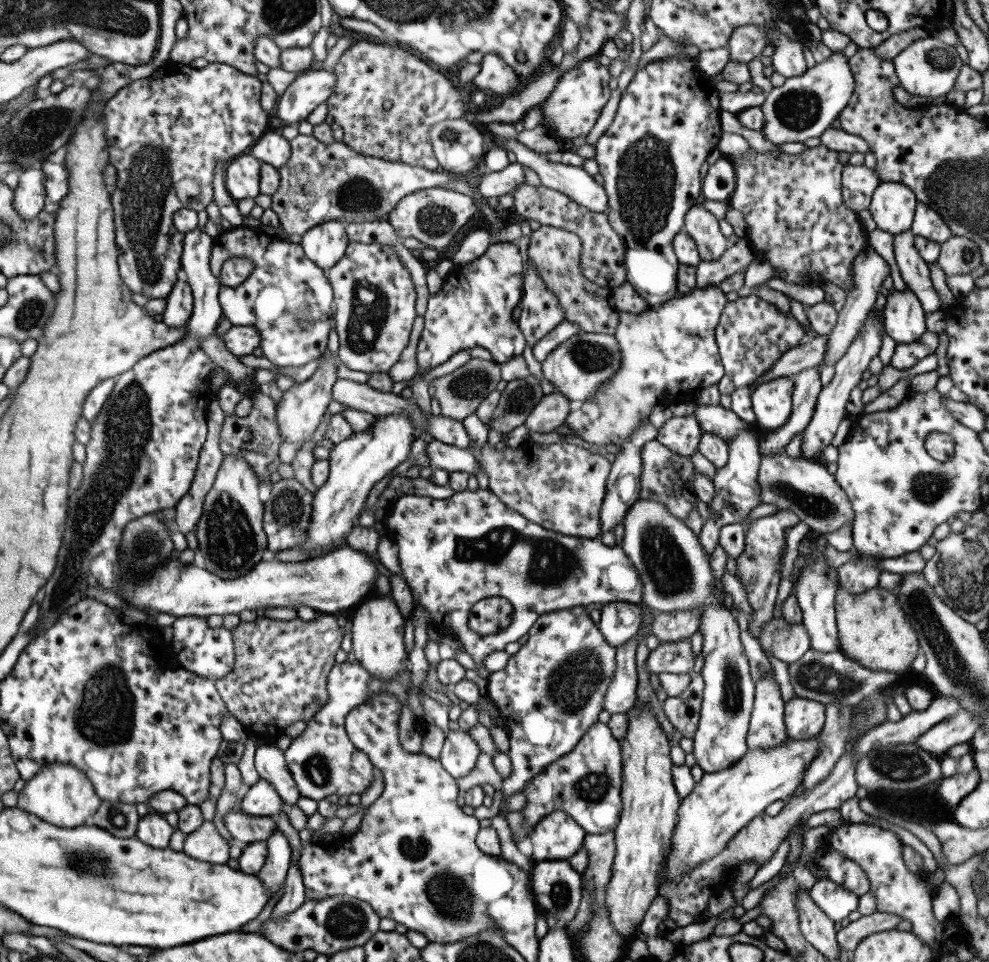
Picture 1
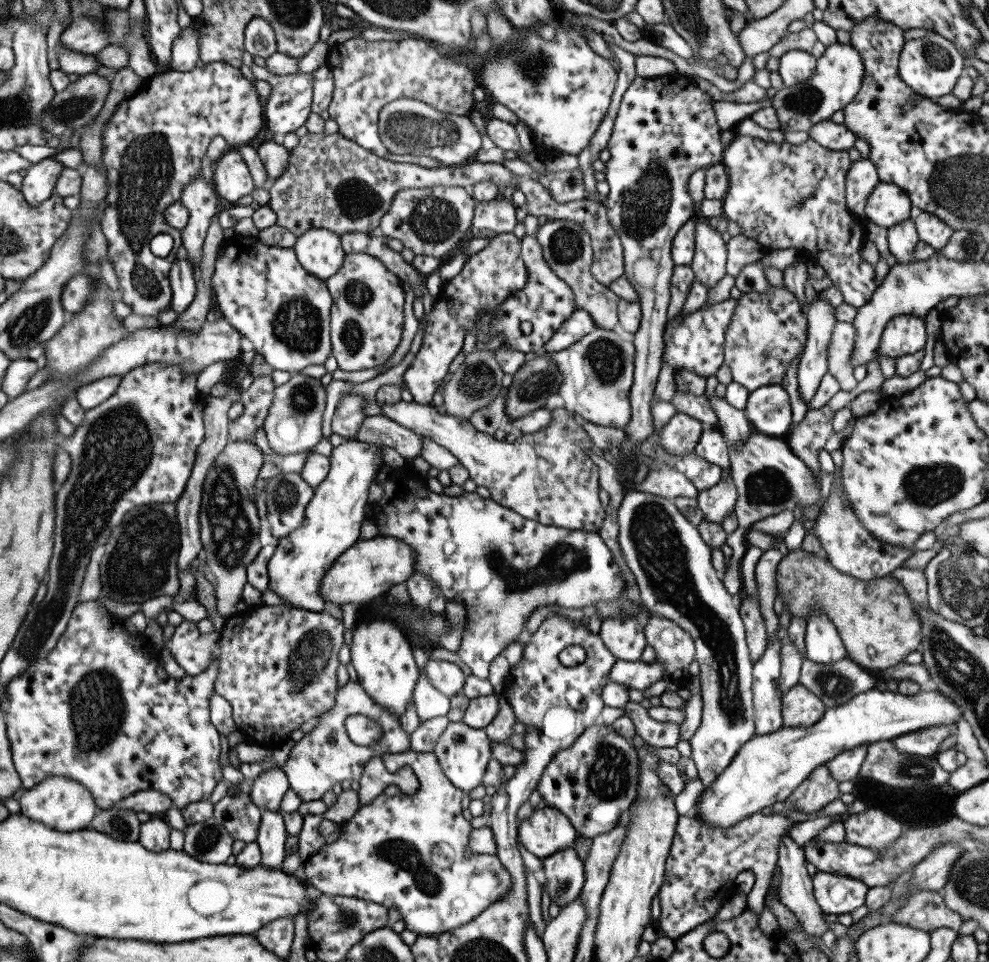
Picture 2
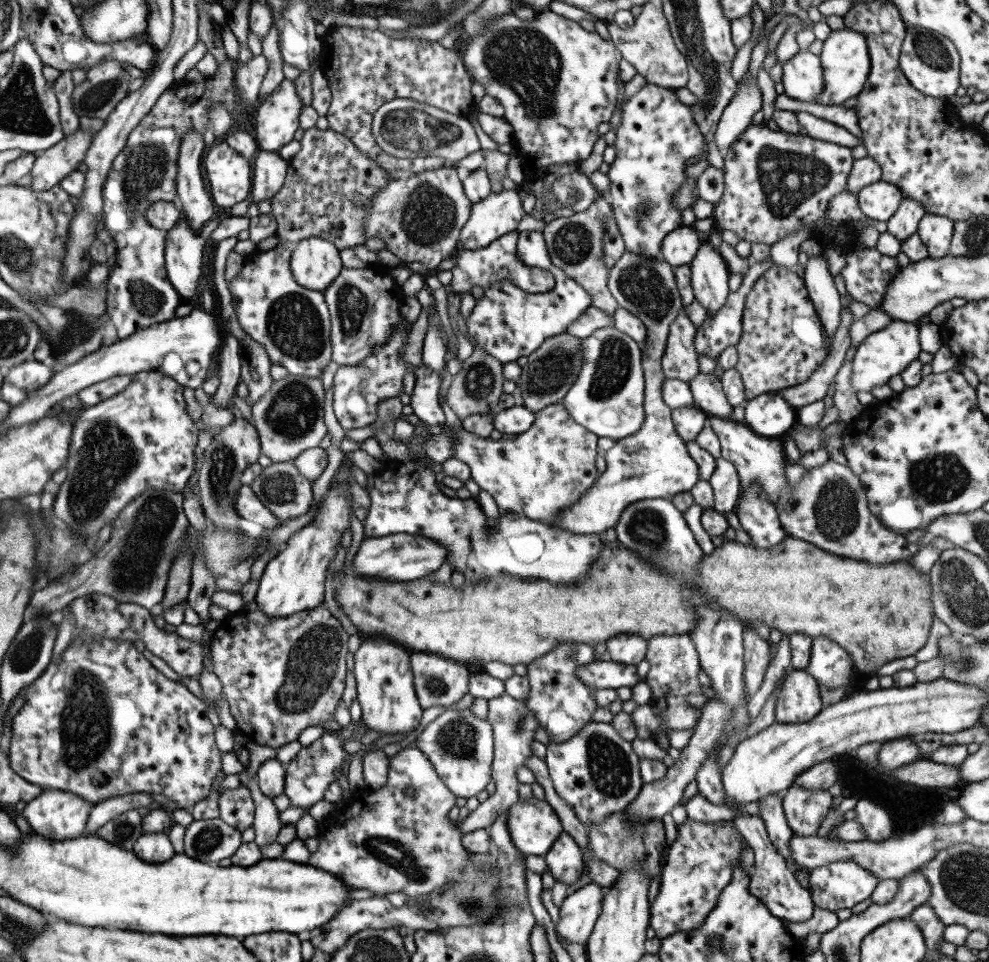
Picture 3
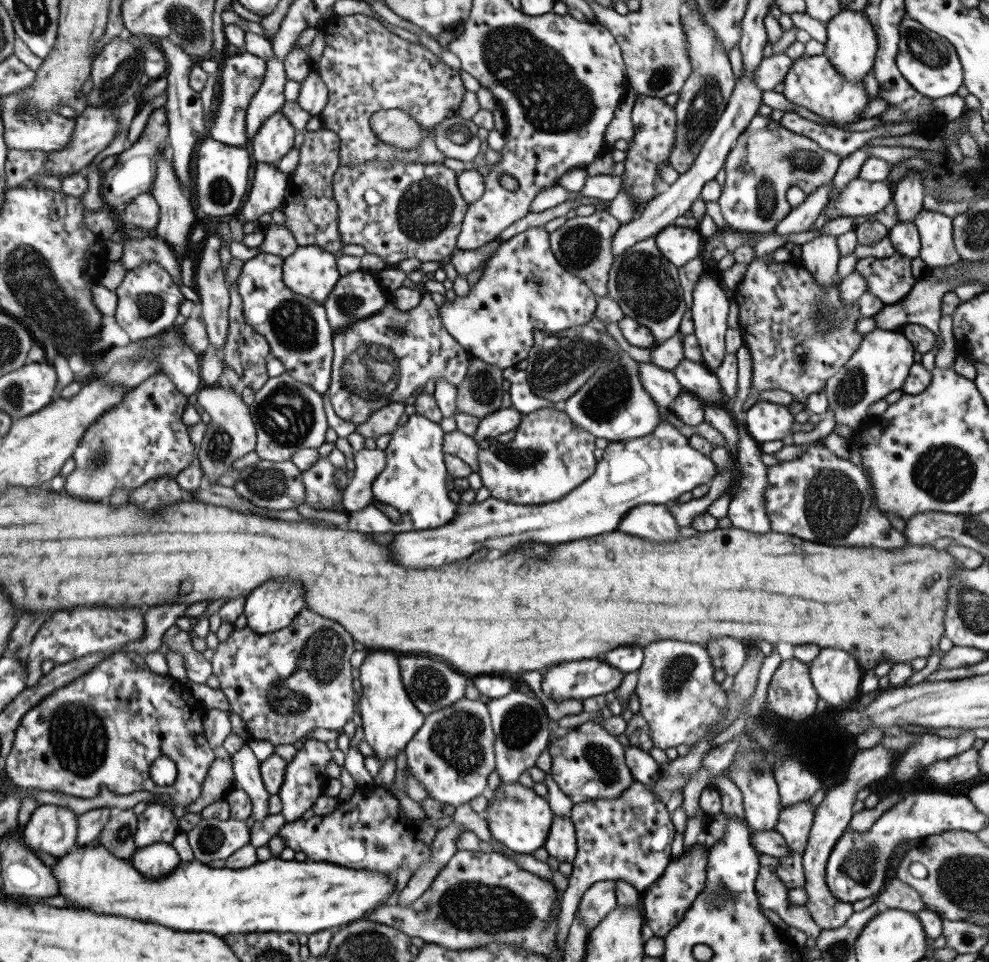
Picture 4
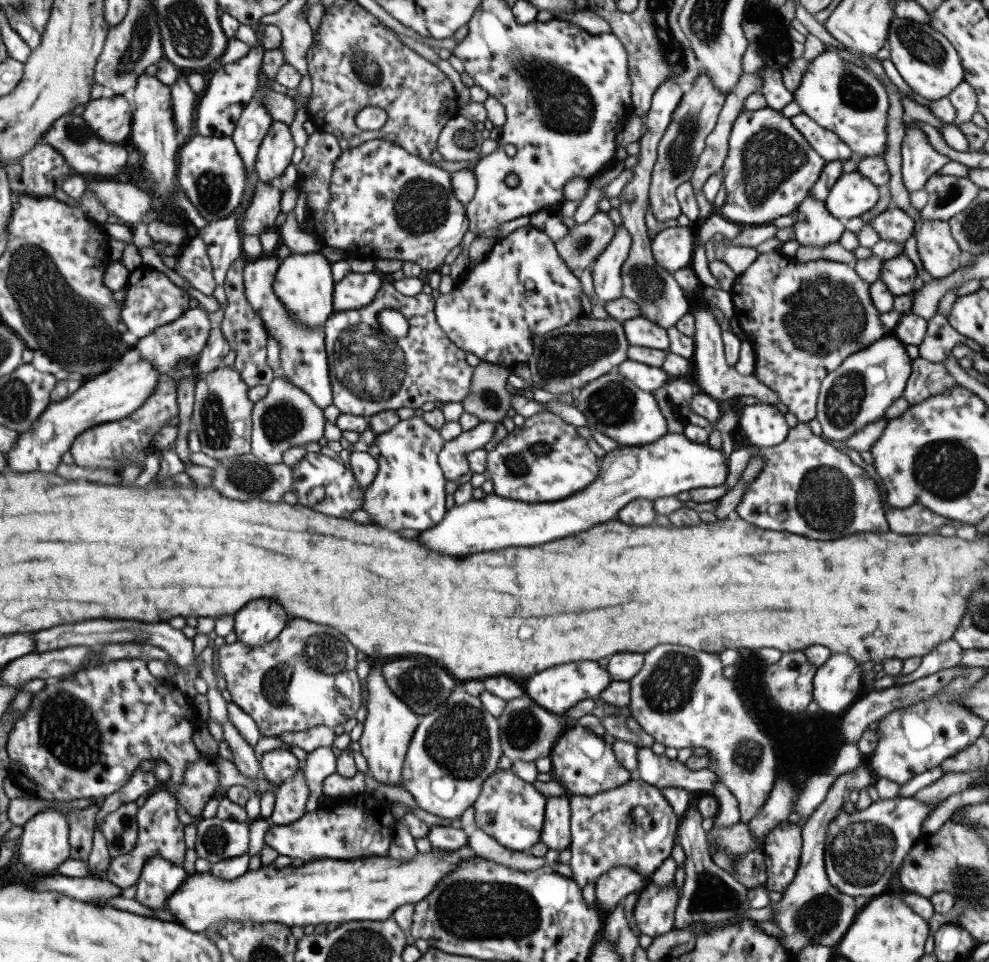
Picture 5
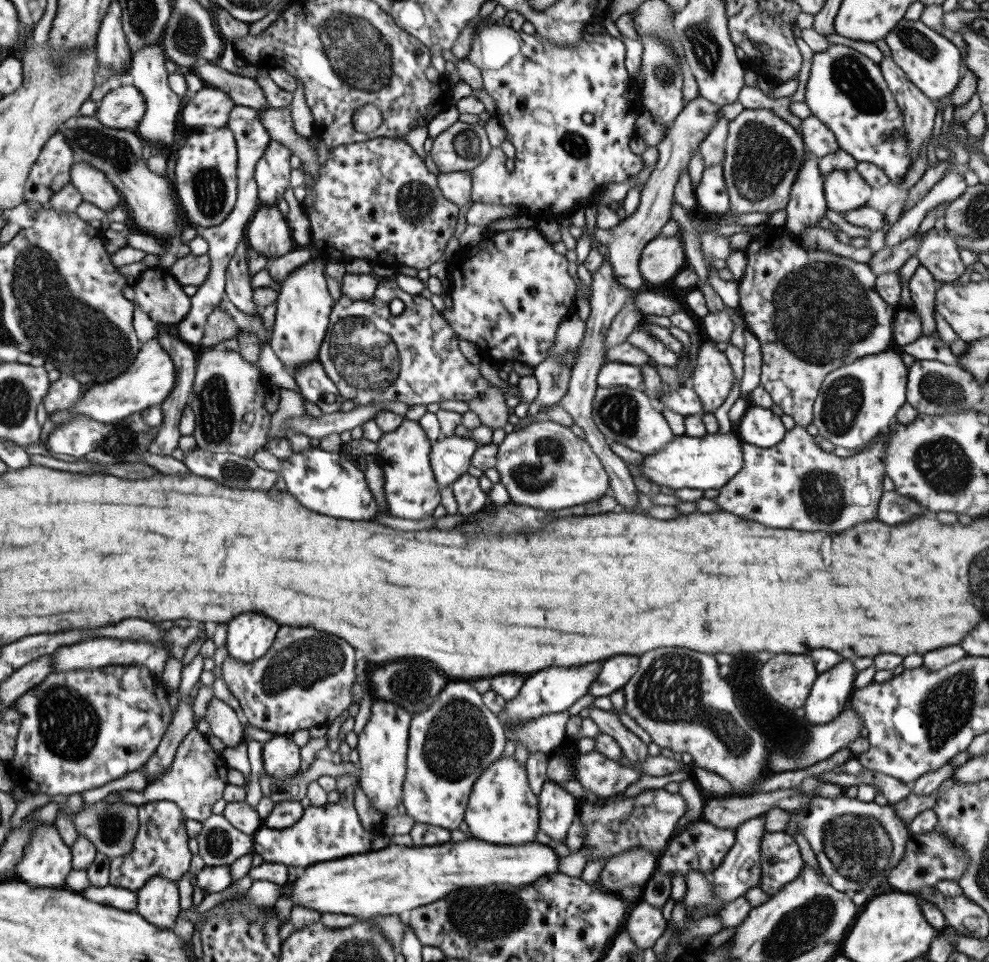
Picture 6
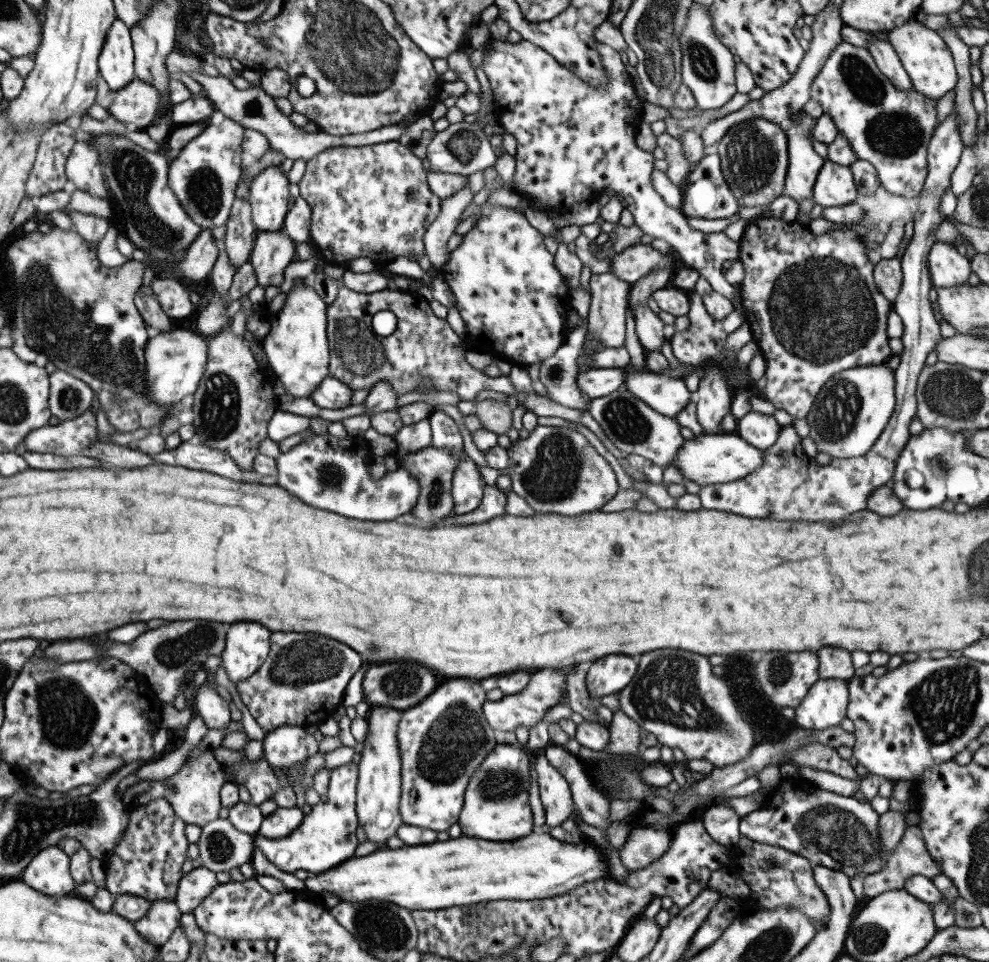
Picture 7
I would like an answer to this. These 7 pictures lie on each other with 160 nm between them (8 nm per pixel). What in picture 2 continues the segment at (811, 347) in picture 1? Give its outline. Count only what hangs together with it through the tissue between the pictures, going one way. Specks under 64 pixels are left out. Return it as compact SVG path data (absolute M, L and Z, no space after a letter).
M837 321L827 343L826 370L835 377L840 390L845 392L855 388L857 383L853 379L853 366L850 364L853 342L855 342L853 325Z

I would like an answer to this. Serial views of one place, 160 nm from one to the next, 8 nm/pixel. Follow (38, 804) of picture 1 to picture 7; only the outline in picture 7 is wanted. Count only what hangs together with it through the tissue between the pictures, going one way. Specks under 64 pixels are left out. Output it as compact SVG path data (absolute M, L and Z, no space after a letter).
M48 846L43 848L31 858L29 864L25 865L18 879L27 886L37 890L42 895L71 897L77 896L74 892L74 880L71 878L68 864L70 858L56 846Z

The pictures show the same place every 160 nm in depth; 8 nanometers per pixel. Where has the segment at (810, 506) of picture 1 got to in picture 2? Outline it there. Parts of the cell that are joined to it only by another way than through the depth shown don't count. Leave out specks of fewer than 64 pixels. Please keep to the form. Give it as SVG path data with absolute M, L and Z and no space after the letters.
M753 432L742 444L729 444L727 448L730 474L737 489L733 513L738 527L725 537L725 543L731 548L732 554L721 583L729 595L736 597L741 589L739 565L747 545L745 533L750 524L782 510L797 510L797 506L799 510L805 510L807 506L816 504L817 510L822 510L824 501L819 497L819 483L814 481L813 472L793 454L784 438Z

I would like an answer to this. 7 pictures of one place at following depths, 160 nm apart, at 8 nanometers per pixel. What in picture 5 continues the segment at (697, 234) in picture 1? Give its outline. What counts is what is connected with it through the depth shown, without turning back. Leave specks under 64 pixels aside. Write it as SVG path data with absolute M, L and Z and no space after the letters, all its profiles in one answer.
M690 296L695 328L692 337L694 351L691 356L691 380L695 385L696 392L706 394L716 401L735 400L737 396L755 396L755 398L758 398L759 403L774 405L776 402L780 402L777 394L770 388L767 388L762 382L758 382L753 374L741 376L732 366L726 363L724 359L724 346L721 342L721 330L717 324L717 320L713 317L712 308L707 303L700 303L695 300L695 297L697 296Z

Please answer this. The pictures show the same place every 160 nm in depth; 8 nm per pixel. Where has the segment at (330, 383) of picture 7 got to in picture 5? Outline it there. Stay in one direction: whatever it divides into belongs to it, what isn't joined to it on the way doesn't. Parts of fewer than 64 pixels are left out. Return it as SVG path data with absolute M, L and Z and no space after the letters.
M273 255L263 256L252 262L247 262L242 271L244 295L249 306L261 319L266 333L269 333L277 341L280 358L279 373L293 386L305 392L320 409L323 409L331 404L332 397L326 363L326 348L323 344L325 336L323 336L322 328L309 330L305 326L295 324L282 305L280 298L277 298L277 295L273 292L273 275L275 275L279 264L279 260Z

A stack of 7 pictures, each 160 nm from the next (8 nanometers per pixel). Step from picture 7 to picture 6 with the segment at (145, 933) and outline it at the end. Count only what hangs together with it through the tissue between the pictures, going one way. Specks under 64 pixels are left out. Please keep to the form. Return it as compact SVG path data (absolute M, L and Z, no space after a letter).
M155 875L136 890L135 912L157 928L171 929L179 910L177 881Z

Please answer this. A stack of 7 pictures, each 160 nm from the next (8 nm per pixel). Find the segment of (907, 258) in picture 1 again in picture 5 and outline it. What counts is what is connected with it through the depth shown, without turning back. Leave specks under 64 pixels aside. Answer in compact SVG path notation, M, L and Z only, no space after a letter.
M915 125L905 127L900 154L902 183L908 193L923 189L928 176L949 162L929 145L925 133Z

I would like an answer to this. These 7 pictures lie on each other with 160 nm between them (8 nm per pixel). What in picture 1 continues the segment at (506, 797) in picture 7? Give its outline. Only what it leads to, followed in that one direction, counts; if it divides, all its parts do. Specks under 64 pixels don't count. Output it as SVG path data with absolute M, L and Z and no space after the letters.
M553 811L528 832L532 862L566 860L582 847L584 830L565 812Z

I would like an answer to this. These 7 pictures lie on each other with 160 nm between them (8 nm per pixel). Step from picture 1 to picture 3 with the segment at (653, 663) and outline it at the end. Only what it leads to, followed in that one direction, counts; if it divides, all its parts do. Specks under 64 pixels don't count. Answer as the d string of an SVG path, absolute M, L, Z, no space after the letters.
M607 659L579 666L573 672L573 676L581 680L581 684L595 690L605 688L616 690L621 687L631 689L633 685L641 681L635 666L625 666Z

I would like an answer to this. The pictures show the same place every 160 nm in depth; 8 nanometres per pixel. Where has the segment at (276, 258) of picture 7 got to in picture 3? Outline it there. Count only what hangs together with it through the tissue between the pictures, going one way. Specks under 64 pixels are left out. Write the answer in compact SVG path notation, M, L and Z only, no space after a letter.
M259 150L253 162L253 180L248 196L250 204L257 206L261 201L270 202L273 194L281 189L288 168L288 161L276 152Z

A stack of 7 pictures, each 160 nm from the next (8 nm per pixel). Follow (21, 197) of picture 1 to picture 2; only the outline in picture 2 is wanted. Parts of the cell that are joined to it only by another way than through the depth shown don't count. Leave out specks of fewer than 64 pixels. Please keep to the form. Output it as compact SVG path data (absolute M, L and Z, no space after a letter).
M50 157L35 164L31 163L22 176L20 188L21 195L29 207L35 207L52 196L55 179L62 168L61 163Z

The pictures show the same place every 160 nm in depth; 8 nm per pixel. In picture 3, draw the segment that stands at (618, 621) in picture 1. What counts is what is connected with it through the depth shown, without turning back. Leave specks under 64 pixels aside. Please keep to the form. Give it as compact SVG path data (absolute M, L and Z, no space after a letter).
M617 634L604 643L607 660L625 666L636 666L640 660L644 660L646 640L636 634Z

